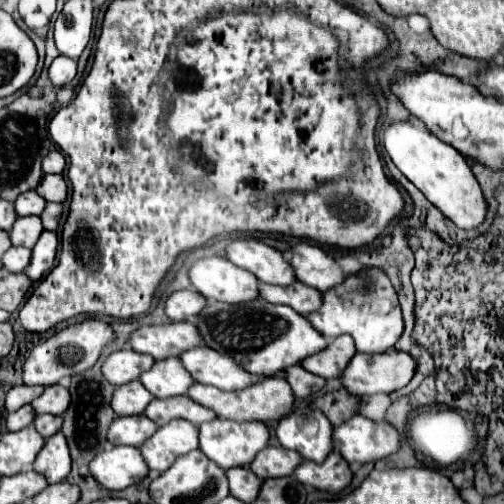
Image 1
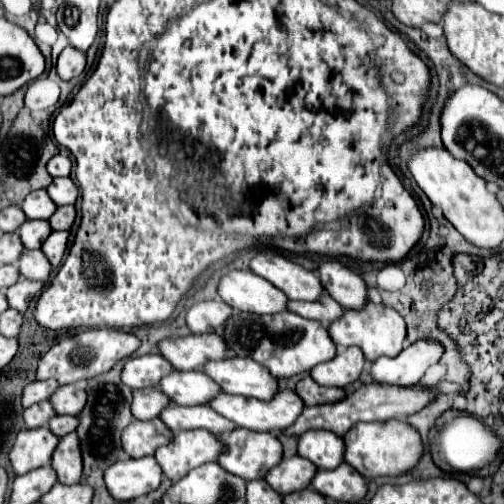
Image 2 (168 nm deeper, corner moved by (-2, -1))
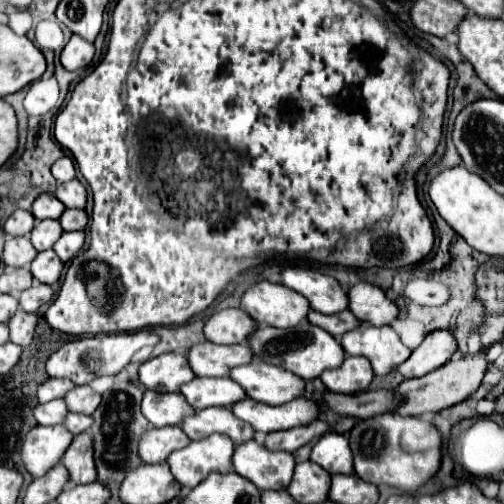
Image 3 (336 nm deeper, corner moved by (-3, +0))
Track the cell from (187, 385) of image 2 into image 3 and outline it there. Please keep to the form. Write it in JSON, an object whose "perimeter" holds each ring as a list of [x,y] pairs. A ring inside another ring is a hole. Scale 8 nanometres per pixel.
{"perimeter":[[[200,376],[182,384],[180,392],[184,394],[184,398],[188,400],[188,404],[194,410],[204,410],[204,408],[210,408],[210,406],[230,406],[230,402],[238,402],[240,398],[246,396],[244,390],[236,382],[232,382],[230,378],[200,378]]]}

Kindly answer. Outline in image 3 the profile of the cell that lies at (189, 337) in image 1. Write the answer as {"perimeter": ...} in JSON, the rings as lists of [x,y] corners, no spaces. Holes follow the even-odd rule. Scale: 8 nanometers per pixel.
{"perimeter":[[[202,342],[188,350],[188,364],[196,376],[228,376],[228,370],[250,360],[252,350],[244,344],[218,346],[212,342]]]}

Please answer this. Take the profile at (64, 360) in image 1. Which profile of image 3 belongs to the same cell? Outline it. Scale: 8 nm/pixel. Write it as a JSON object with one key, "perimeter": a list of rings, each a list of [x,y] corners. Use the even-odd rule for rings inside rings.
{"perimeter":[[[150,330],[140,332],[120,332],[120,334],[96,334],[96,336],[84,336],[82,340],[68,342],[54,354],[50,354],[46,362],[46,372],[50,378],[68,378],[74,384],[88,384],[96,376],[102,374],[118,374],[132,358],[136,350],[142,346],[154,346],[160,338]]]}

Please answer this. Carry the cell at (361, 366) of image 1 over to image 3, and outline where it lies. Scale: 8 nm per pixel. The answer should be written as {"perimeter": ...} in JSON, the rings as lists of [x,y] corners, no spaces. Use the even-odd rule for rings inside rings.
{"perimeter":[[[448,330],[430,332],[406,362],[396,366],[404,378],[420,378],[440,368],[456,352],[456,340]]]}

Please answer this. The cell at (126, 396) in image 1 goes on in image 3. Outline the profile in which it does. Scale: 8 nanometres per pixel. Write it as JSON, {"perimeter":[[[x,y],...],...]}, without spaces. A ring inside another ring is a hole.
{"perimeter":[[[146,390],[142,400],[142,414],[156,428],[176,426],[180,424],[180,418],[184,418],[184,414],[192,414],[192,406],[188,406],[182,394]]]}

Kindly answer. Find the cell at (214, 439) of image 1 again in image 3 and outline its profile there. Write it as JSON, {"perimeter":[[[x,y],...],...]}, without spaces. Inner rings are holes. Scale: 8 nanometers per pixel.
{"perimeter":[[[250,438],[234,448],[234,470],[254,482],[260,490],[284,490],[292,480],[294,456],[282,450],[268,450],[264,442]]]}

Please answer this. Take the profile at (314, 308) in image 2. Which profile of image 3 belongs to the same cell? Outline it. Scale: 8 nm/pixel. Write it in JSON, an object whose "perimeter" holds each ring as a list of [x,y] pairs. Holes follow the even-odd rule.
{"perimeter":[[[316,310],[308,312],[308,322],[312,322],[314,326],[324,328],[326,332],[330,332],[334,338],[340,338],[340,334],[344,334],[344,330],[352,330],[352,326],[358,326],[360,322],[350,314],[350,310],[342,310],[338,314],[322,314]]]}

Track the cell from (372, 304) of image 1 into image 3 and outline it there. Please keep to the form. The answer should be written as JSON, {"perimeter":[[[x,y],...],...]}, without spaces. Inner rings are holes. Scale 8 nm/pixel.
{"perimeter":[[[362,322],[358,328],[340,338],[342,348],[350,356],[364,356],[370,360],[376,376],[384,376],[402,364],[410,350],[400,342],[392,326],[372,326]]]}

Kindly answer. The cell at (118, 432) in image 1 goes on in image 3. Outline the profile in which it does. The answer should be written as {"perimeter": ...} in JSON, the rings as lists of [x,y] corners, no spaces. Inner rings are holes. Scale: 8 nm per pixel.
{"perimeter":[[[178,426],[152,428],[140,436],[138,456],[148,464],[156,464],[166,460],[172,450],[180,450],[188,442],[188,436]]]}

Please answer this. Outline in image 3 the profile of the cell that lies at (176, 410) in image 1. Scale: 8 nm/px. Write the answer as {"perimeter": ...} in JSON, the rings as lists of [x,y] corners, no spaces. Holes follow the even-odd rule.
{"perimeter":[[[204,408],[186,416],[180,424],[188,438],[204,438],[212,432],[220,432],[232,438],[234,444],[240,444],[254,436],[252,426],[238,420],[228,408]]]}

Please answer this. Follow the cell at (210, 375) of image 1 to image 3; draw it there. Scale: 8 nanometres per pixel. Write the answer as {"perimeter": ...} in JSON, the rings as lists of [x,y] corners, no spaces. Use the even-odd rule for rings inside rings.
{"perimeter":[[[254,358],[244,366],[236,366],[230,370],[230,378],[238,382],[248,398],[264,404],[284,404],[304,390],[304,380],[280,370],[278,366],[268,366],[266,362]]]}

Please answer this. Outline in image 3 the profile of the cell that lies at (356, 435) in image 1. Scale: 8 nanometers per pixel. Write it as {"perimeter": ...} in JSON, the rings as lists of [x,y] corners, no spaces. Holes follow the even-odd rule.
{"perimeter":[[[380,414],[360,420],[350,430],[348,440],[356,474],[376,486],[388,484],[404,492],[414,492],[440,468],[440,432],[430,422],[412,416]]]}

